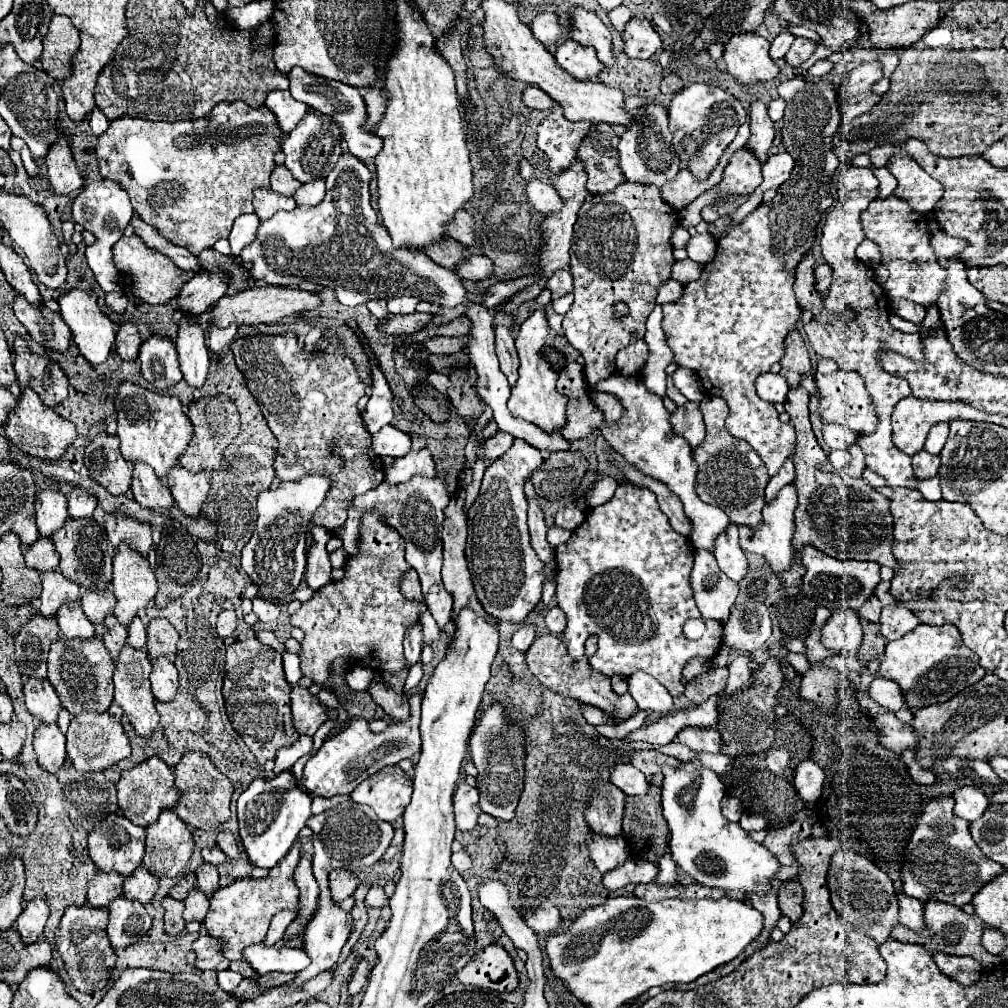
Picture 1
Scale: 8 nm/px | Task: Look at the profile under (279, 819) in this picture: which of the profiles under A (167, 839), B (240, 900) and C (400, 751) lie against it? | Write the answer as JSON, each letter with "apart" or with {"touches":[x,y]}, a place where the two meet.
{"A":"apart","B":{"touches":[285,855]},"C":{"touches":[306,791]}}

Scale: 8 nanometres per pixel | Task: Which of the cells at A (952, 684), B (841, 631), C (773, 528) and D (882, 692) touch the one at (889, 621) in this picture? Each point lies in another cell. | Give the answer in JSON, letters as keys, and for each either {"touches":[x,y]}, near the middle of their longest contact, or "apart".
{"A":{"touches":[905,633]},"B":"apart","C":"apart","D":"apart"}

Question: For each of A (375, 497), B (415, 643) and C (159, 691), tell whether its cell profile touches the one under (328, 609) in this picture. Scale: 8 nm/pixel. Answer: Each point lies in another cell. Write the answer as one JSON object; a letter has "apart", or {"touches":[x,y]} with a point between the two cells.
{"A":{"touches":[388,525]},"B":{"touches":[402,642]},"C":"apart"}

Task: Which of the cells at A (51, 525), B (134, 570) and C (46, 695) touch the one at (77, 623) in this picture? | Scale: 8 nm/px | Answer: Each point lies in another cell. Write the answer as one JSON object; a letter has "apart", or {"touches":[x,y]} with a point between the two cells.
{"A":"apart","B":"apart","C":"apart"}

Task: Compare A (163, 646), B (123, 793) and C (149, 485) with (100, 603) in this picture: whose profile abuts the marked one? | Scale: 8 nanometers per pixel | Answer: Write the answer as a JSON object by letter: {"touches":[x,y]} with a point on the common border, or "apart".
{"A":"apart","B":"apart","C":"apart"}

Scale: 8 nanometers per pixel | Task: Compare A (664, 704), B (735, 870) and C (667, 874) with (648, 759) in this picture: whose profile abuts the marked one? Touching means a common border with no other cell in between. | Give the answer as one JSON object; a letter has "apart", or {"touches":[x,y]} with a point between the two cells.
{"A":"apart","B":{"touches":[662,772]},"C":"apart"}

